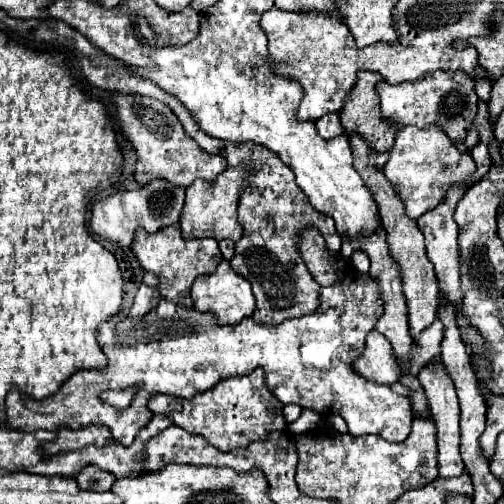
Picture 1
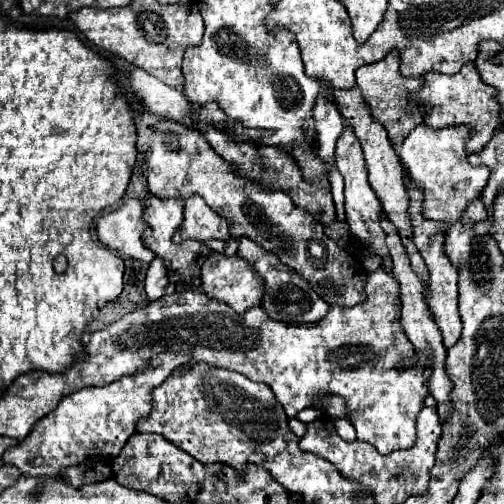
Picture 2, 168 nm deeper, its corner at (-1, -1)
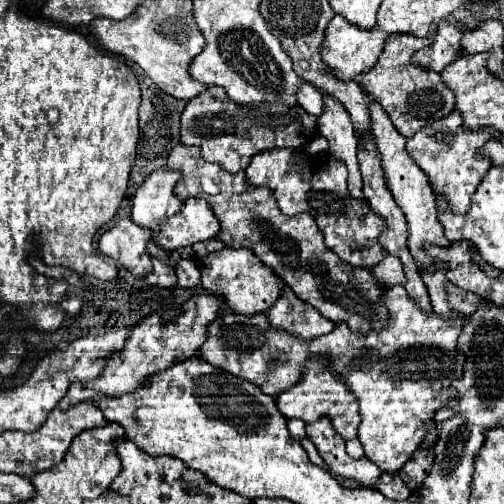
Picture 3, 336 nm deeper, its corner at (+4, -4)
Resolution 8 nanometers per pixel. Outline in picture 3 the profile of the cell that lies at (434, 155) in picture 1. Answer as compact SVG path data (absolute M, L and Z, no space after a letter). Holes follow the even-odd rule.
M451 112L447 122L439 122L439 126L425 126L421 128L413 138L407 140L407 152L413 158L413 162L425 172L429 178L429 184L435 192L435 196L443 196L447 208L453 214L463 214L471 206L471 196L475 194L477 186L489 172L489 160L479 158L477 150L491 138L497 136L491 128L477 128L477 130L465 130L459 112Z

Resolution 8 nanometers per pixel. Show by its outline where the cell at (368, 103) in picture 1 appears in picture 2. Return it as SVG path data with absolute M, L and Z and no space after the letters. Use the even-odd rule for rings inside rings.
M392 49L392 53L388 53L388 57L382 61L360 67L356 71L356 81L364 99L372 107L374 119L386 127L392 145L400 145L416 125L424 123L424 113L420 113L420 109L408 101L408 93L416 93L416 89L420 89L420 77L404 77L400 73L400 55L396 49Z

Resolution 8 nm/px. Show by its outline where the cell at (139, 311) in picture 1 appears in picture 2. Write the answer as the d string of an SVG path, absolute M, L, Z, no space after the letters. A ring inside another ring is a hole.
M156 257L150 263L148 275L146 275L146 295L150 301L156 301L164 295L172 295L176 291L176 285L168 279L168 269L160 257Z

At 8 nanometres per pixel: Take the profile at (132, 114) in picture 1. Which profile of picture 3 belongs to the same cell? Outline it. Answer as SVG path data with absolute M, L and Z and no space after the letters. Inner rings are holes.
M175 144L167 158L169 170L179 170L181 178L175 184L175 196L179 200L203 198L211 206L217 220L221 220L221 230L217 234L229 248L249 248L255 256L271 268L289 288L305 302L315 306L327 320L345 320L357 332L367 332L367 328L379 328L383 324L383 304L379 304L379 292L383 286L371 276L367 268L355 268L335 256L325 244L323 236L315 224L315 218L307 212L297 216L285 216L273 192L267 186L251 186L245 172L231 174L219 164L205 162L199 148Z

